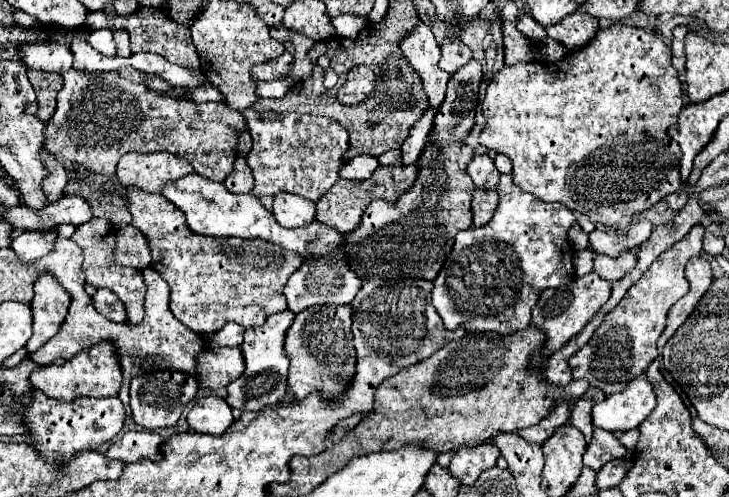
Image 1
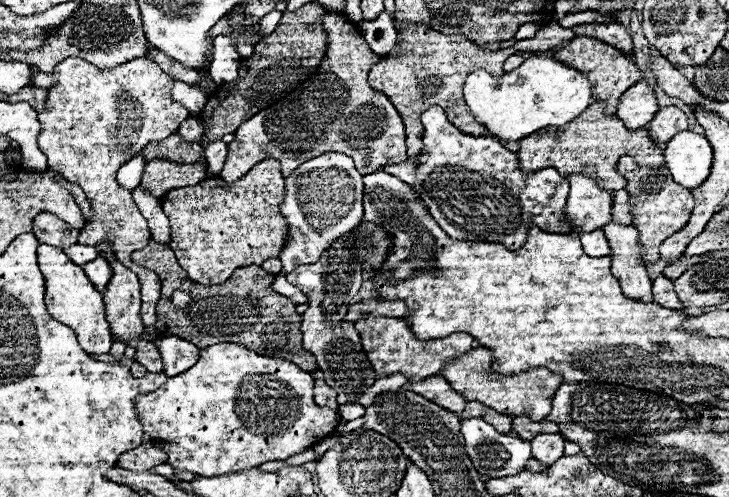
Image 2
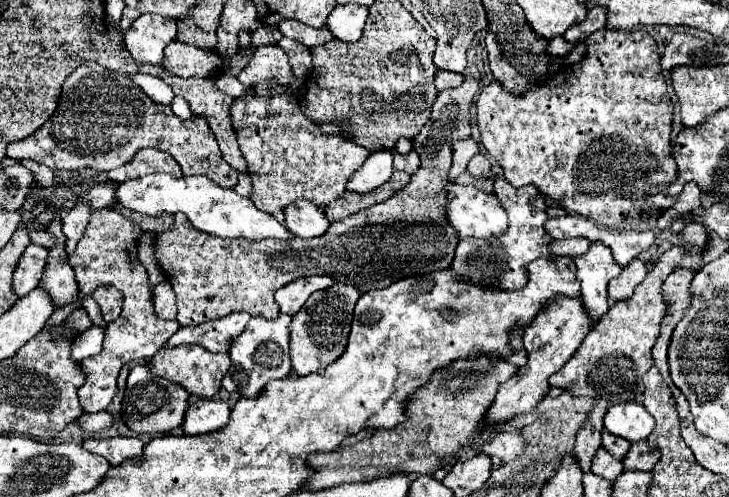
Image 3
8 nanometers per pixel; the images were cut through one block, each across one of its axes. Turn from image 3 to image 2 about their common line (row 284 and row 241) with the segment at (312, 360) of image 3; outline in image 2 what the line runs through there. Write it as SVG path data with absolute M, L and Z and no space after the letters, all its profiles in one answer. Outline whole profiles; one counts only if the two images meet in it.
M340 236L334 240L326 252L318 258L318 262L308 266L294 268L286 278L298 286L308 298L308 310L302 314L302 334L304 334L304 348L316 356L318 368L324 372L324 380L330 388L338 394L338 404L358 402L366 388L376 382L376 374L366 360L366 354L360 344L360 336L354 332L342 332L342 318L358 294L362 286L362 264L356 262L352 254L352 236Z

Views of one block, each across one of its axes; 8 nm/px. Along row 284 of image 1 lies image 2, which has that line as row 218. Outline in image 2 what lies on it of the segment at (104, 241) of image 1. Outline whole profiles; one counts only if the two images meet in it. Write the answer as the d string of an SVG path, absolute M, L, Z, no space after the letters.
M66 58L52 70L52 76L56 78L56 84L48 90L46 110L38 112L38 120L42 122L42 136L38 138L38 142L40 142L42 152L48 156L48 168L60 172L68 182L78 184L86 192L86 196L92 204L94 216L80 232L78 242L90 244L90 246L94 246L98 242L112 244L116 258L126 268L134 270L134 274L138 276L138 280L142 284L142 306L140 306L142 324L146 328L154 326L156 324L156 302L160 298L160 280L154 272L150 272L130 260L132 252L144 248L150 242L150 230L148 230L146 218L136 208L130 190L116 182L116 172L130 158L134 158L146 144L164 140L170 134L174 134L190 114L182 104L178 104L172 98L174 80L168 74L164 74L160 70L160 66L150 58L134 58L122 66L104 68L104 70L84 62L82 58Z

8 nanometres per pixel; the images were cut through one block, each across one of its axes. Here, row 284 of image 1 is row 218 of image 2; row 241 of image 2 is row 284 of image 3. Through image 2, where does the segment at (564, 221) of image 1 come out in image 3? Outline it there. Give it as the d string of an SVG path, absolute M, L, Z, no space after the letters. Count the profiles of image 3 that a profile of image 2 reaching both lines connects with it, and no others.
M494 176L494 196L502 204L508 214L508 230L500 238L464 238L456 246L456 256L452 268L466 276L474 286L482 288L500 288L500 290L520 290L528 282L526 266L538 258L554 258L550 252L552 236L546 232L544 224L548 220L546 214L546 198L530 184L522 188L514 188L506 182L504 176Z

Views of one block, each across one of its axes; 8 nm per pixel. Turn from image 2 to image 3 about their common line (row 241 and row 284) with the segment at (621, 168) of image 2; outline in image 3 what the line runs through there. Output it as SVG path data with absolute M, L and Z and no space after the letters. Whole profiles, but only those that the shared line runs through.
M672 246L668 252L664 252L658 262L652 264L644 282L634 290L634 296L610 306L606 316L602 316L592 332L582 340L574 356L554 376L550 376L550 386L562 386L578 396L606 396L610 404L638 400L644 392L642 376L654 364L652 348L660 334L660 322L668 312L668 304L662 296L662 286L668 274L678 268L684 254L684 246Z

